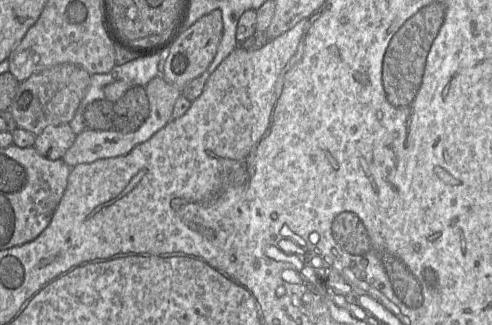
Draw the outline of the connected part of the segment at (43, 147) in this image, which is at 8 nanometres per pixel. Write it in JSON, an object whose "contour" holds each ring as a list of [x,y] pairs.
{"contour":[[[69,124],[47,126],[39,135],[36,135],[33,147],[47,159],[62,159],[76,136]]]}

